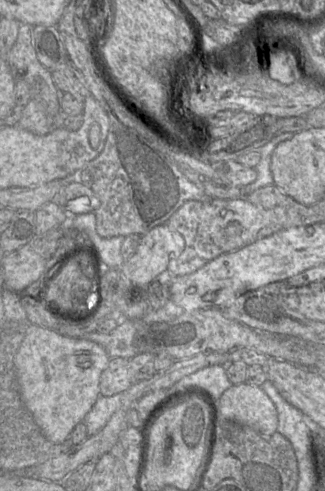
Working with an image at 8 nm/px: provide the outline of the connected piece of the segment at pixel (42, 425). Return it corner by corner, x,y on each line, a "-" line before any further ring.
27,323
24,325
24,339
15,355
15,371
22,401
34,421
52,443
59,444
70,437
74,427
84,420
86,414
100,396
99,382
110,357
99,344
84,339
63,336
50,330

